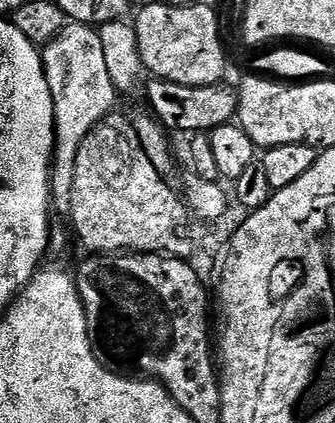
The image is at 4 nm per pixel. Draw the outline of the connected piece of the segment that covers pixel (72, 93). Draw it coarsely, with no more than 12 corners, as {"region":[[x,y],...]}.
{"region":[[98,28],[42,46],[54,103],[52,208],[72,213],[77,151],[114,112]]}

